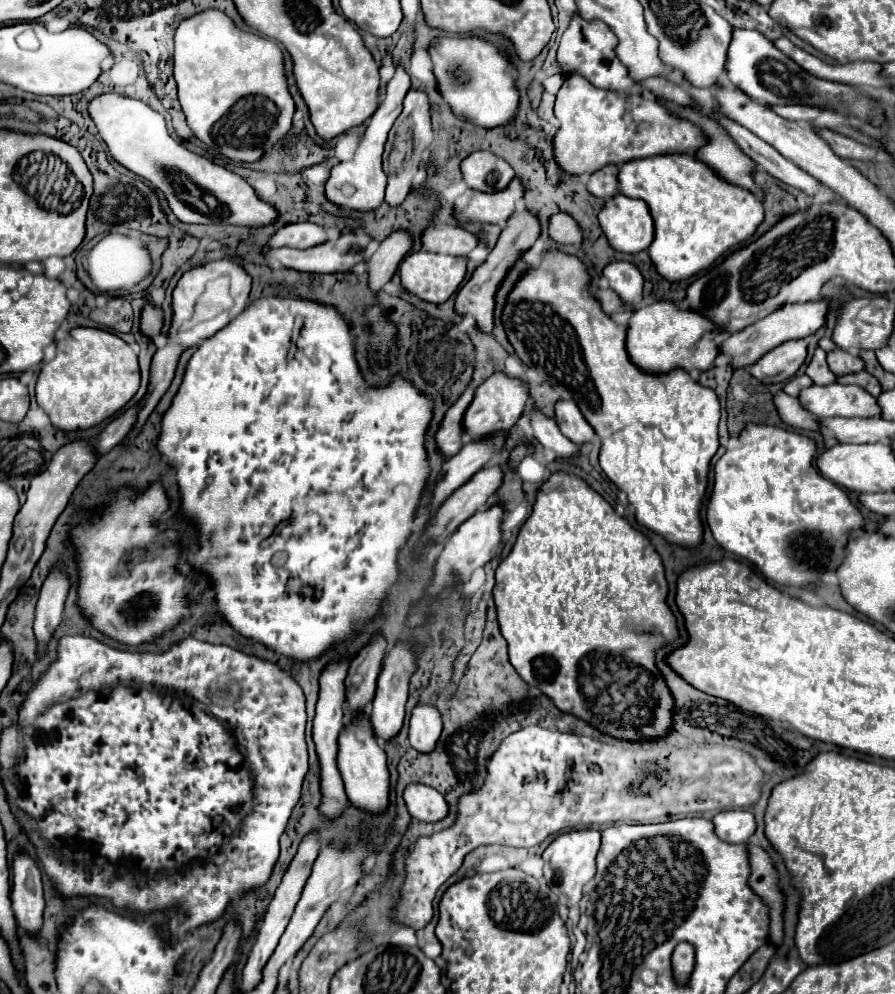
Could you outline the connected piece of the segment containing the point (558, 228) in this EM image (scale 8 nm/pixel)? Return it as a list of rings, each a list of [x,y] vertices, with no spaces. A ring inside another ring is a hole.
[[[556,213],[550,217],[550,225],[548,225],[548,235],[552,241],[556,243],[574,243],[574,245],[580,245],[582,241],[582,235],[580,235],[580,229],[576,225],[576,221],[566,215],[566,213]]]

